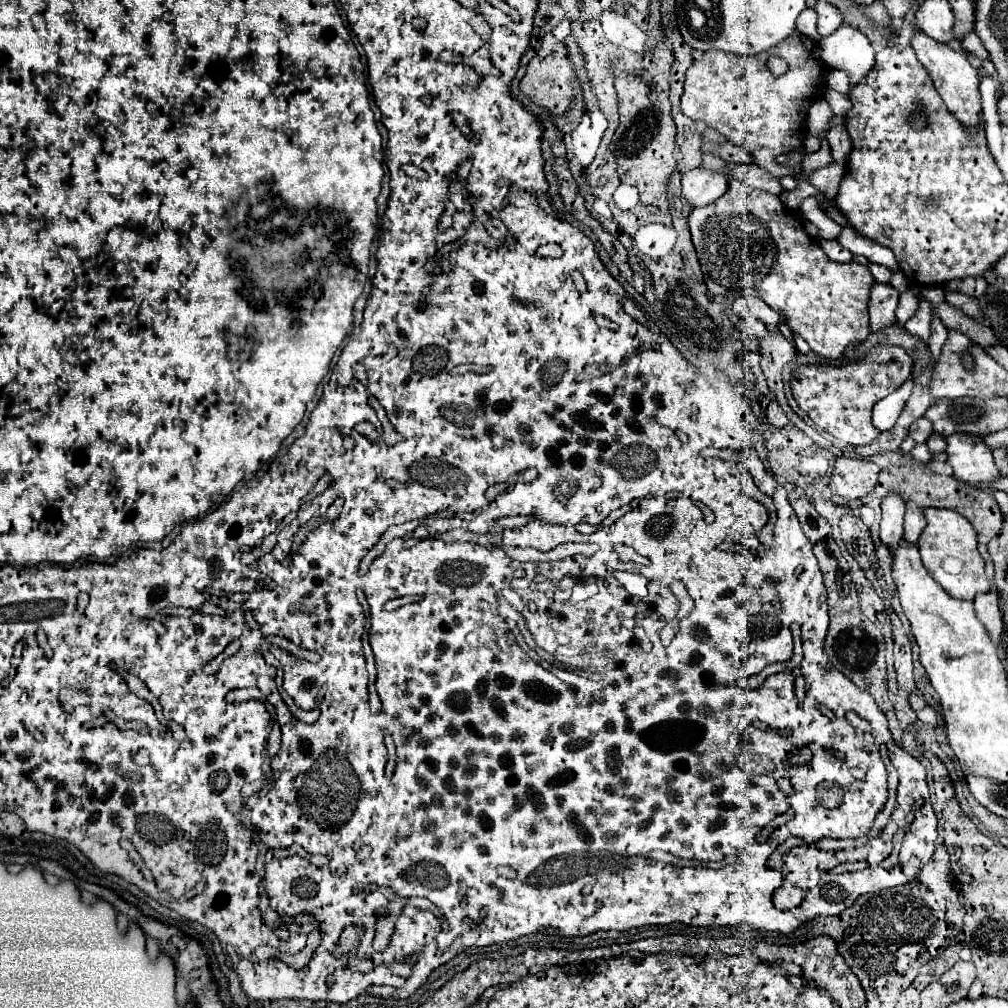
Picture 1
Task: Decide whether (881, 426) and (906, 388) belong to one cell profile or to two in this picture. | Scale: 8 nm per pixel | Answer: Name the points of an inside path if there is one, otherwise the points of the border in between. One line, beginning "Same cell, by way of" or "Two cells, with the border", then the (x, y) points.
Same cell, by way of (890, 407)

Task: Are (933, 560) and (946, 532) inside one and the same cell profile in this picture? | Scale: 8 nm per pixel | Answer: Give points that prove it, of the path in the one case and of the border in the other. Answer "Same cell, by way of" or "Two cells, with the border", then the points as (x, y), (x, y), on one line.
Same cell, by way of (945, 547)

